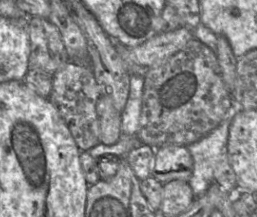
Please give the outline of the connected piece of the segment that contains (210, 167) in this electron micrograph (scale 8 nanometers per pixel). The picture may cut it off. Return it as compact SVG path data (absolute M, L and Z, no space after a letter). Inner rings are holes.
M230 108L223 121L208 135L187 147L193 158L192 174L188 181L195 198L207 193L214 182L214 169L226 154L229 126L237 108Z

